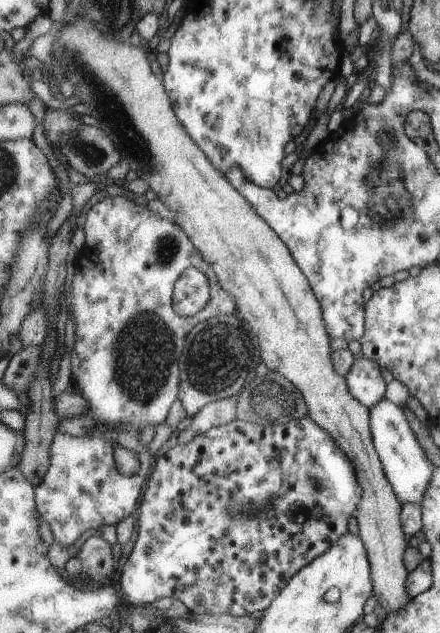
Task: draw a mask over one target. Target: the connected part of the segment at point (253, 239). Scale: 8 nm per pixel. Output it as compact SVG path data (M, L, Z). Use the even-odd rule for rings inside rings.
M85 17L75 19L72 23L53 24L53 43L50 47L53 60L65 69L64 79L73 85L72 94L91 108L89 115L99 120L99 129L111 139L113 146L119 151L120 159L128 164L129 169L135 170L137 178L147 183L148 189L155 192L158 200L176 213L174 221L190 237L202 259L212 266L218 283L227 292L231 292L231 296L235 296L235 302L239 304L237 314L243 322L247 322L247 326L251 326L251 335L258 342L263 364L269 371L279 373L299 390L307 407L305 416L330 433L354 465L358 484L362 487L355 518L359 538L370 559L374 593L378 604L387 615L396 613L410 599L409 590L405 586L409 573L402 559L407 543L401 525L401 503L391 488L381 458L374 447L370 433L369 408L354 398L346 387L345 378L334 370L329 334L324 320L321 320L322 309L319 300L307 284L305 274L301 274L302 269L299 270L293 262L293 254L287 252L287 246L281 242L278 233L255 212L242 193L210 163L206 154L187 134L172 108L166 90L163 90L164 86L161 86L161 80L157 80L149 70L148 60L141 48L130 45L128 41L107 40L103 34L99 34L95 26Z

